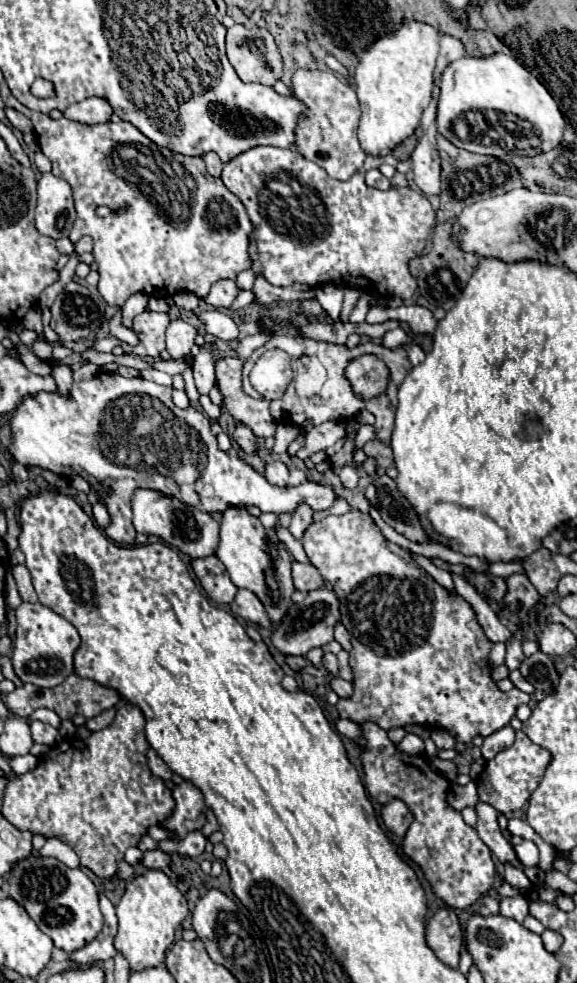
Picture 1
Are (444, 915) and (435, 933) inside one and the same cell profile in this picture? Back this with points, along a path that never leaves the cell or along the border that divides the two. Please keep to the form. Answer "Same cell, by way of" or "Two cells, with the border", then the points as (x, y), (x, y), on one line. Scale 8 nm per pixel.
Same cell, by way of (437, 924)

